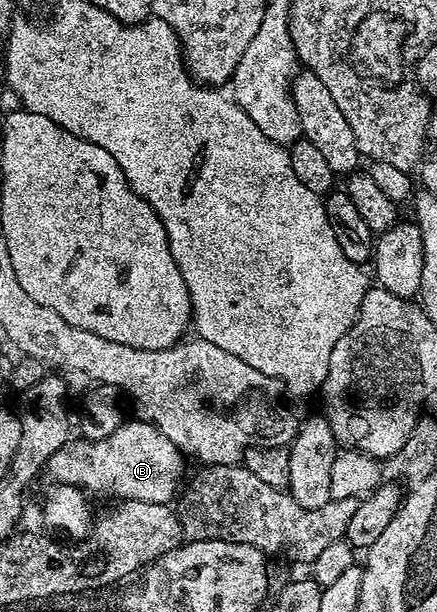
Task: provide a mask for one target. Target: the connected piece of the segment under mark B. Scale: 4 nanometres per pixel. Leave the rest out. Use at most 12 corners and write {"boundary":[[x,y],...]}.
{"boundary":[[137,417],[56,449],[63,488],[169,504],[183,452]]}

